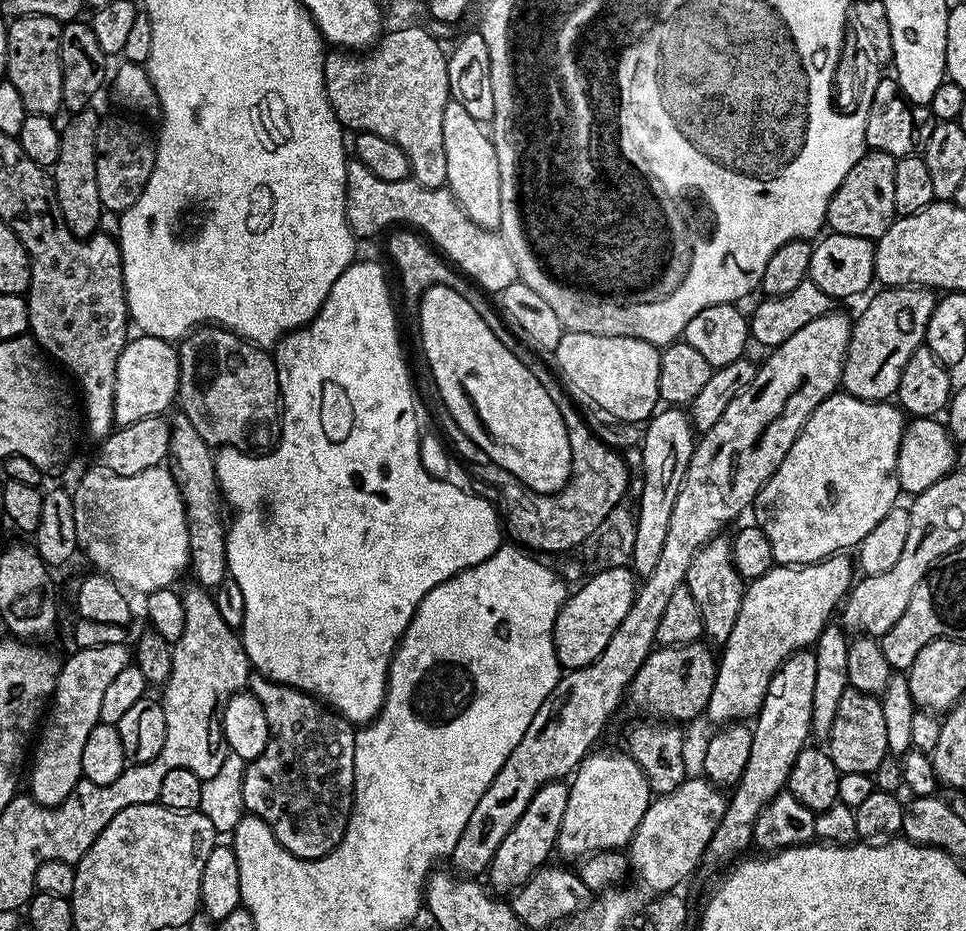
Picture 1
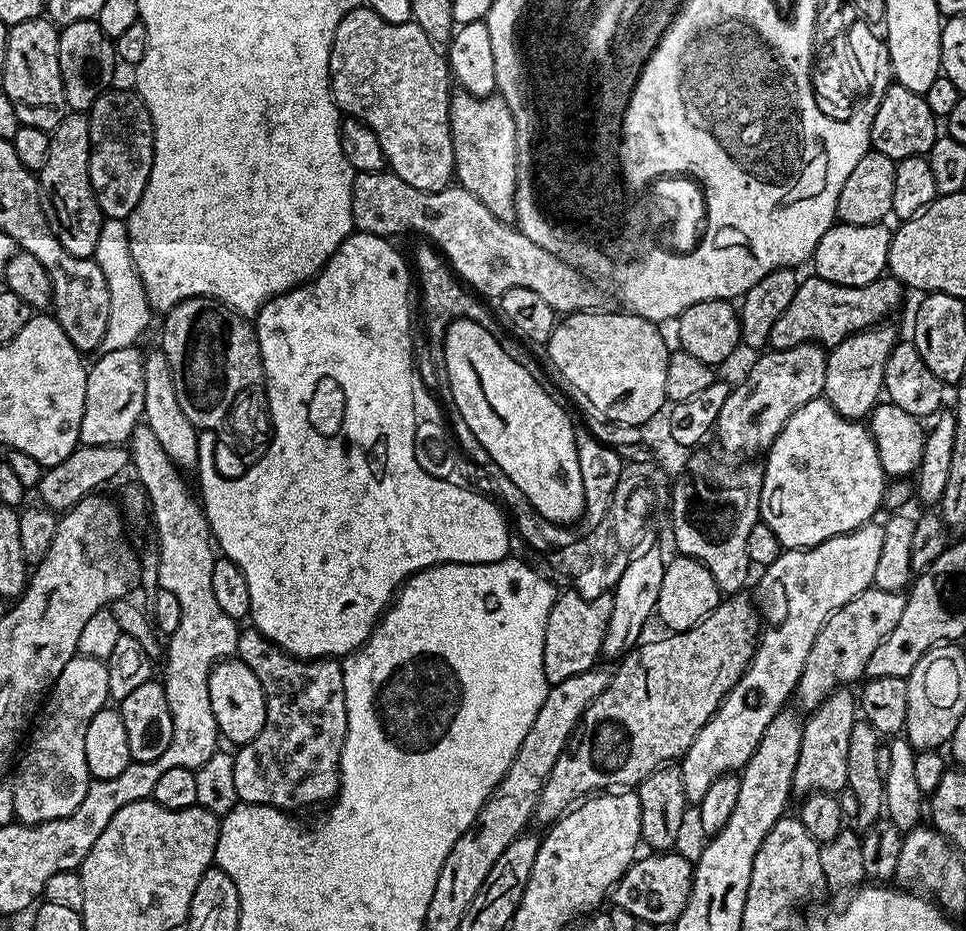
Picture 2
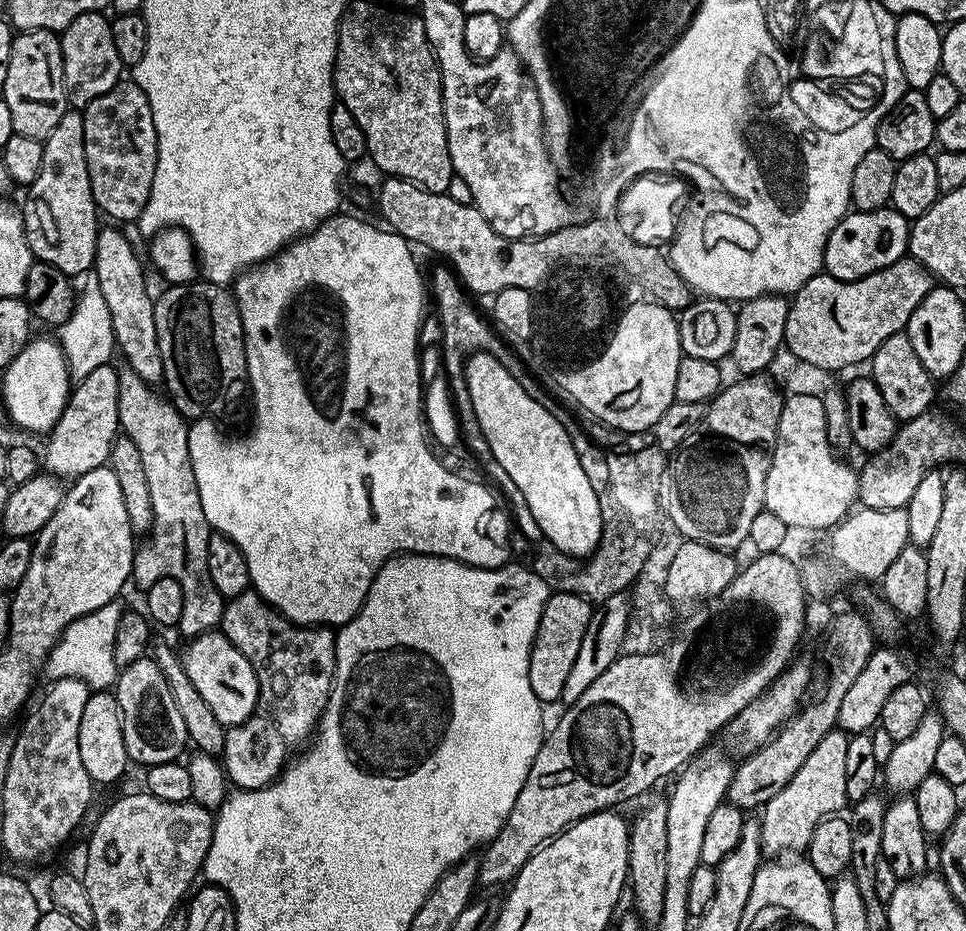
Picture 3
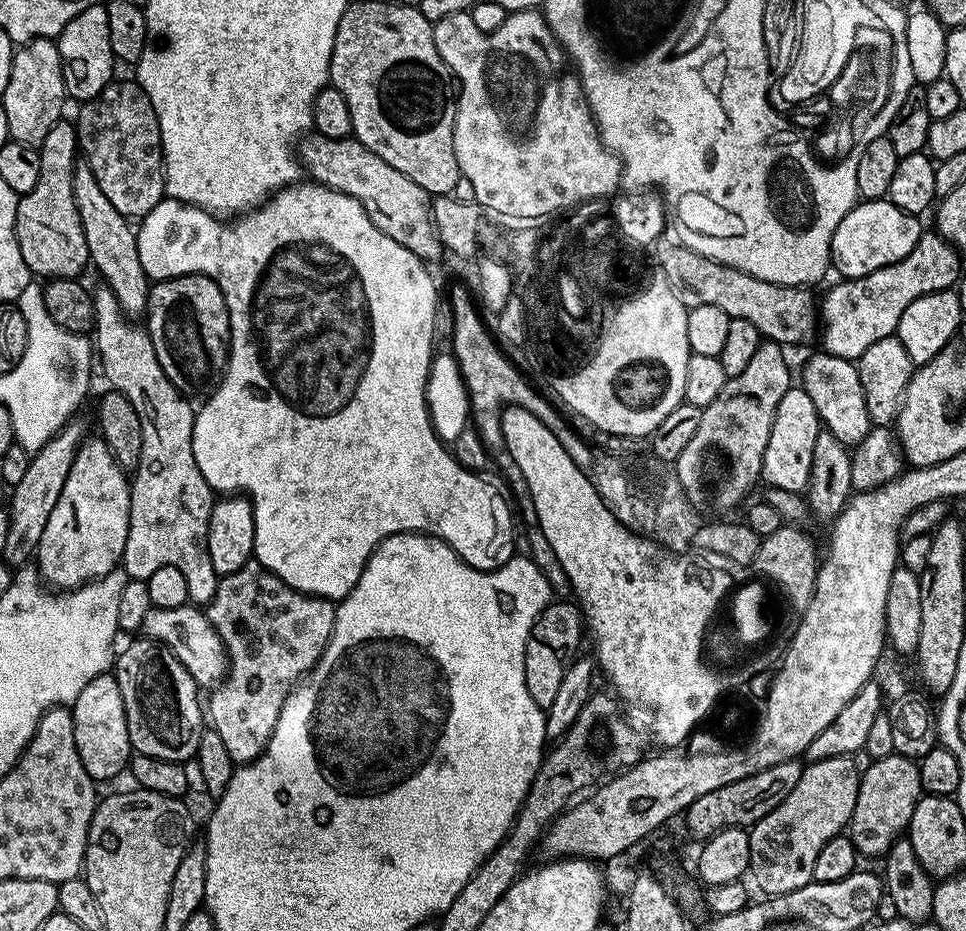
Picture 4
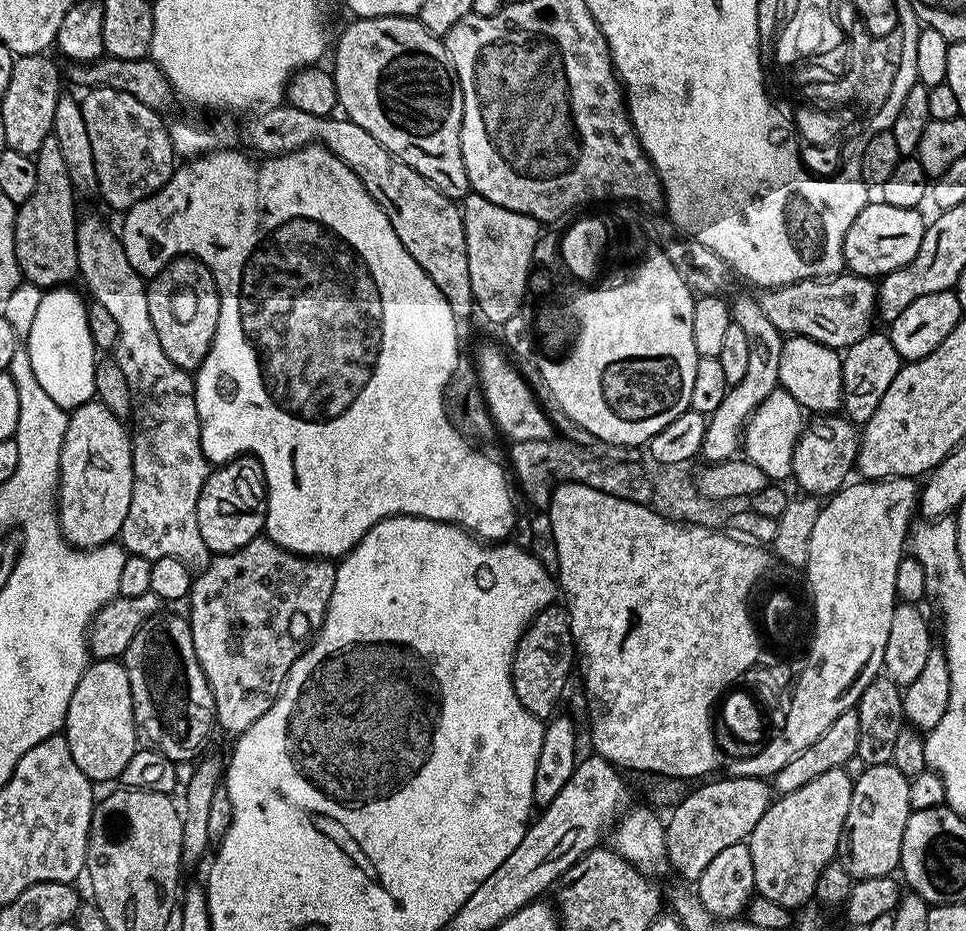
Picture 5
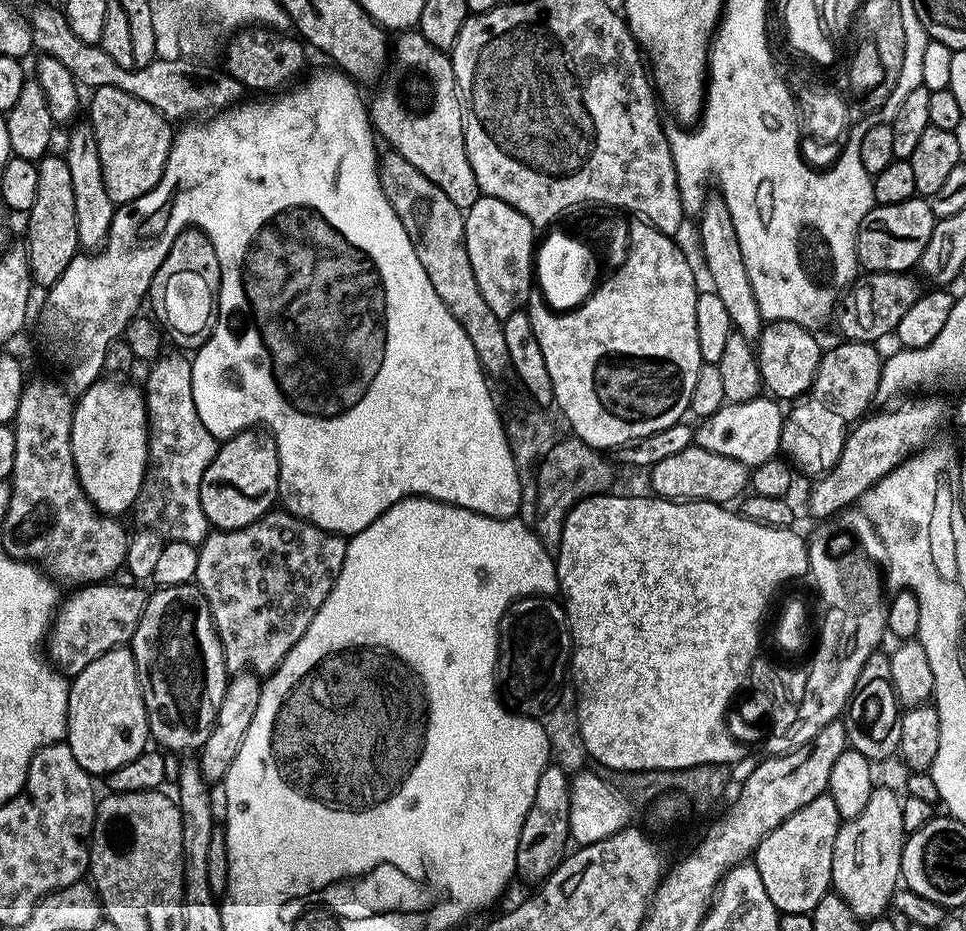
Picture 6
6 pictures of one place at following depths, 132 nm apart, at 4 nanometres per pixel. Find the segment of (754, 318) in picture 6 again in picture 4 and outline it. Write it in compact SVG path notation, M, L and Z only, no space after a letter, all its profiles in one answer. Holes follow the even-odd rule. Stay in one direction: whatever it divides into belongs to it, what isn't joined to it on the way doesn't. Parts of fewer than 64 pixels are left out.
M772 340L761 342L758 354L750 358L746 370L729 378L726 386L722 386L722 394L703 408L697 433L674 461L674 477L693 505L712 512L732 512L749 499L748 491L755 486L756 479L761 479L766 442L770 442L778 402L782 402L786 390L794 384L784 352Z

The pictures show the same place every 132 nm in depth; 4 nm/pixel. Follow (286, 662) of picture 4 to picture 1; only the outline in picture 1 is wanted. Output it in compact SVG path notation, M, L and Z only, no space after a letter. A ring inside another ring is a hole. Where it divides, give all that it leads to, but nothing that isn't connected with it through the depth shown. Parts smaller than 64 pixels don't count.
M259 674L249 675L248 688L258 698L258 702L262 702L262 710L266 710L268 741L266 742L266 750L262 750L262 754L258 754L258 758L247 761L244 769L244 781L242 782L241 790L245 813L262 818L262 822L266 822L266 826L270 826L270 830L274 834L276 841L290 854L294 854L303 860L326 858L326 854L330 854L342 842L344 831L348 825L348 819L352 816L352 801L356 786L356 779L354 778L354 746L356 745L357 729L349 720L343 720L337 712L333 712L327 704L317 700L309 692L303 692L297 688L279 684L268 679L267 676L261 676Z

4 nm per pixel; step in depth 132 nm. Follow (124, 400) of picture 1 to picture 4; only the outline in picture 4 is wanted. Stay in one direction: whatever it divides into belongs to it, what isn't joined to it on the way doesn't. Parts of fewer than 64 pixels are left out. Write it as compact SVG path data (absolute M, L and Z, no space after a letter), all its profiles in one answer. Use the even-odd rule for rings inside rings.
M73 418L44 449L29 459L22 482L18 482L11 489L12 521L10 534L6 538L6 550L2 554L3 563L9 566L24 566L35 557L36 547L42 538L42 530L46 530L46 522L50 522L50 514L58 502L58 494L62 494L62 486L66 486L66 474L70 474L70 466L74 466L76 451L85 439L83 422L80 418Z

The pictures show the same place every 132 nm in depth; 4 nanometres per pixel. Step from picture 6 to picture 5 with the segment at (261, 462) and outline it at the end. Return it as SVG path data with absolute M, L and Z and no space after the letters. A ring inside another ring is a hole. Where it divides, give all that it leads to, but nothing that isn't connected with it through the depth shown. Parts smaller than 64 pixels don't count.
M237 456L235 460L209 471L202 494L198 494L198 530L209 553L221 556L242 550L246 542L264 532L267 513L268 487L264 484L264 471L256 457Z

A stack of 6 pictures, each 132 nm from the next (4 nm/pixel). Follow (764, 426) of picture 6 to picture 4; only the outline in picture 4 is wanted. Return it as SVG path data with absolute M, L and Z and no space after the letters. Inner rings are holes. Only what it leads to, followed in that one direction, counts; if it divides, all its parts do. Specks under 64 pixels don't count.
M803 386L788 388L782 402L778 402L774 426L770 430L770 442L766 442L763 479L768 479L767 483L771 487L803 493L808 487L812 469L814 442L818 442L821 430L820 416L814 410L814 402L810 402L810 394L806 394Z

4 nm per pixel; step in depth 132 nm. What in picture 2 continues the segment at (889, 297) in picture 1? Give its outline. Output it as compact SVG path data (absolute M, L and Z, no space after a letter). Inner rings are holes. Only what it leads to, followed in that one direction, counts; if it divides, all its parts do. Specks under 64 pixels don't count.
M881 322L831 345L827 353L823 399L828 400L830 406L834 406L834 410L838 410L838 414L848 420L860 422L871 417L873 408L881 403L886 360L890 358L890 352L894 350L896 343L898 335L896 336L895 326L892 322Z

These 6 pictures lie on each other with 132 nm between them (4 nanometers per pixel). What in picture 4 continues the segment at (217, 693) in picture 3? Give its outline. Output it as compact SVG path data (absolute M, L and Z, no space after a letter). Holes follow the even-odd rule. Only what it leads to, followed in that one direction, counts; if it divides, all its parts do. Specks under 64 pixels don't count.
M191 603L173 608L151 608L142 620L140 632L147 639L169 648L174 658L178 658L178 662L186 666L190 678L194 678L194 682L201 689L211 689L219 685L228 674L228 652L222 638L218 638L218 630L214 630L214 626L208 621L207 611Z

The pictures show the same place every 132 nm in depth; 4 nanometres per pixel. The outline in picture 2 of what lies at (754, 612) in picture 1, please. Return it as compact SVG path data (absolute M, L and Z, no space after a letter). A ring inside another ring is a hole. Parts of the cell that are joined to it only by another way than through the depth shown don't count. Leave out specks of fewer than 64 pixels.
M869 522L813 548L790 548L781 551L778 559L761 571L764 573L756 584L754 603L760 613L763 628L754 645L752 661L748 663L742 678L738 678L738 682L724 695L724 700L716 713L708 719L706 726L698 730L694 742L690 742L678 764L689 805L699 805L702 794L710 790L711 783L723 776L739 773L744 764L750 762L750 754L758 750L758 742L762 742L766 726L770 726L770 722L774 722L778 713L785 709L787 704L784 703L793 699L802 678L802 666L806 666L806 657L810 654L810 646L814 646L814 638L818 638L818 630L822 630L829 614L846 606L850 598L858 598L858 594L873 587L874 569L878 566L879 555L882 554L883 533L883 527L879 523Z

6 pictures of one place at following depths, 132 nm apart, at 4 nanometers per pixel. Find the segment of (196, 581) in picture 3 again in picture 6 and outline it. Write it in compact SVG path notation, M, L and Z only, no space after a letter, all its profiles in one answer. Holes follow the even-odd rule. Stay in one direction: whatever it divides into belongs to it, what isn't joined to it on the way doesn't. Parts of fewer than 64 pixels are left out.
M80 118L68 129L68 149L62 152L70 166L70 183L74 185L74 218L78 218L78 242L81 249L96 250L108 238L114 205L102 182L102 158L98 158L98 142L87 119ZM172 350L169 356L161 355L149 368L152 369L142 383L148 407L148 469L134 505L136 520L140 523L137 525L157 532L165 541L198 546L210 531L200 497L202 474L214 462L218 441L202 426L202 418L198 418L198 409L194 406L191 359Z

